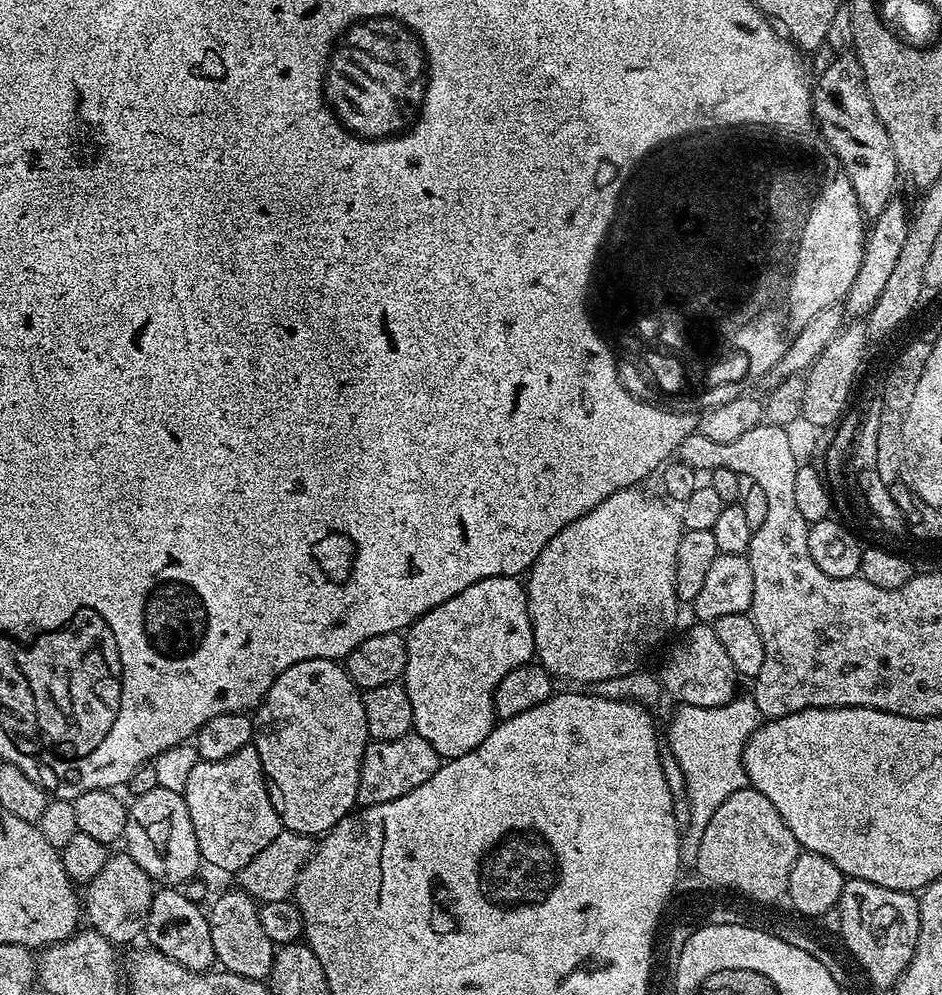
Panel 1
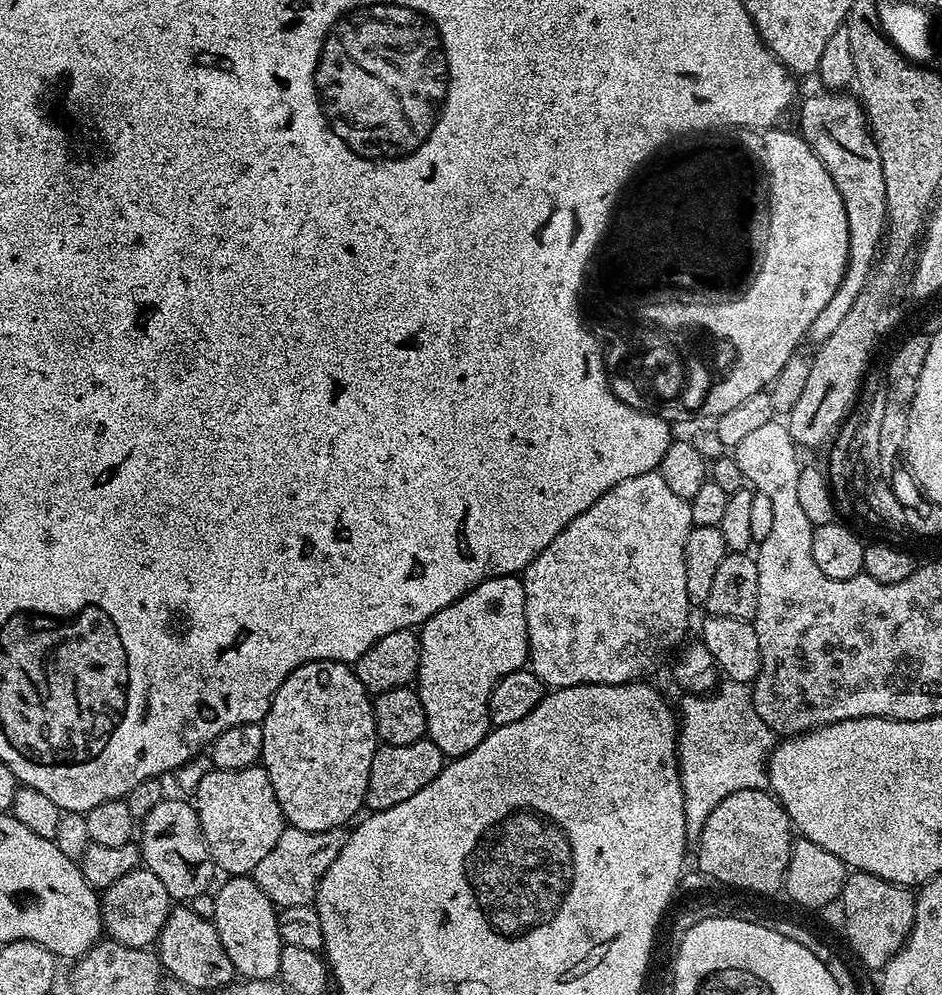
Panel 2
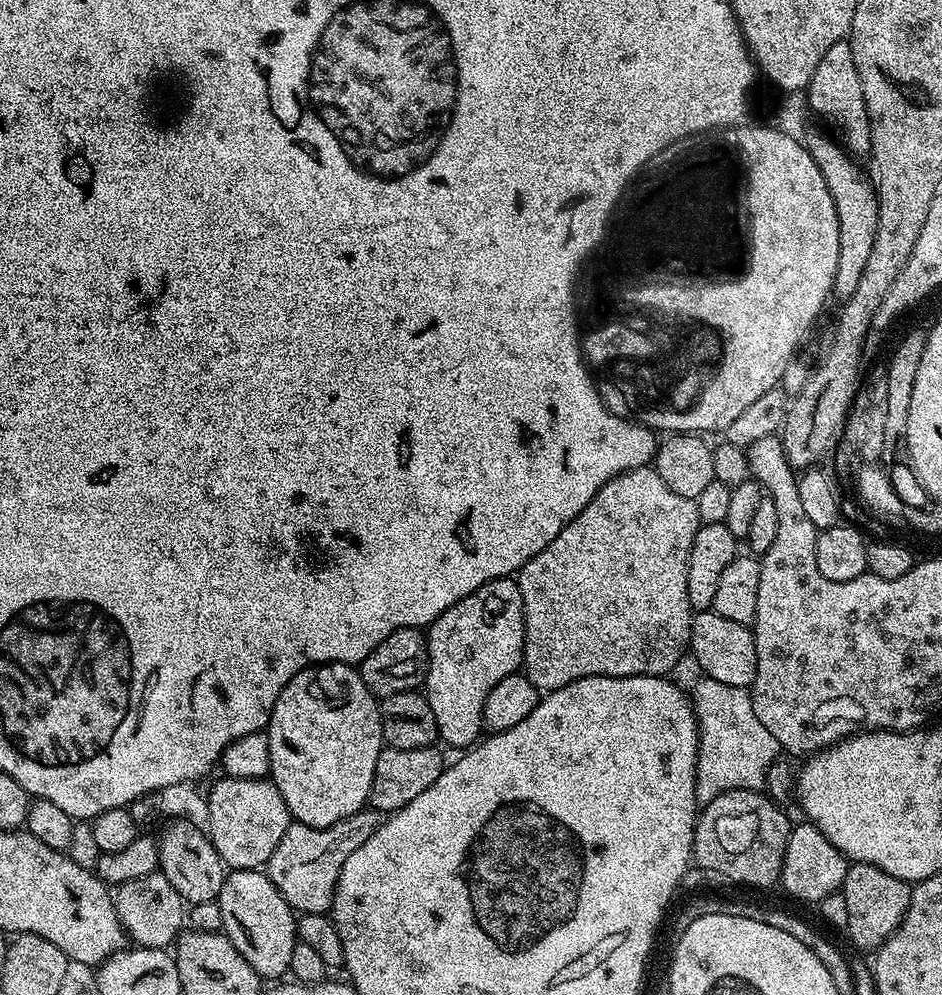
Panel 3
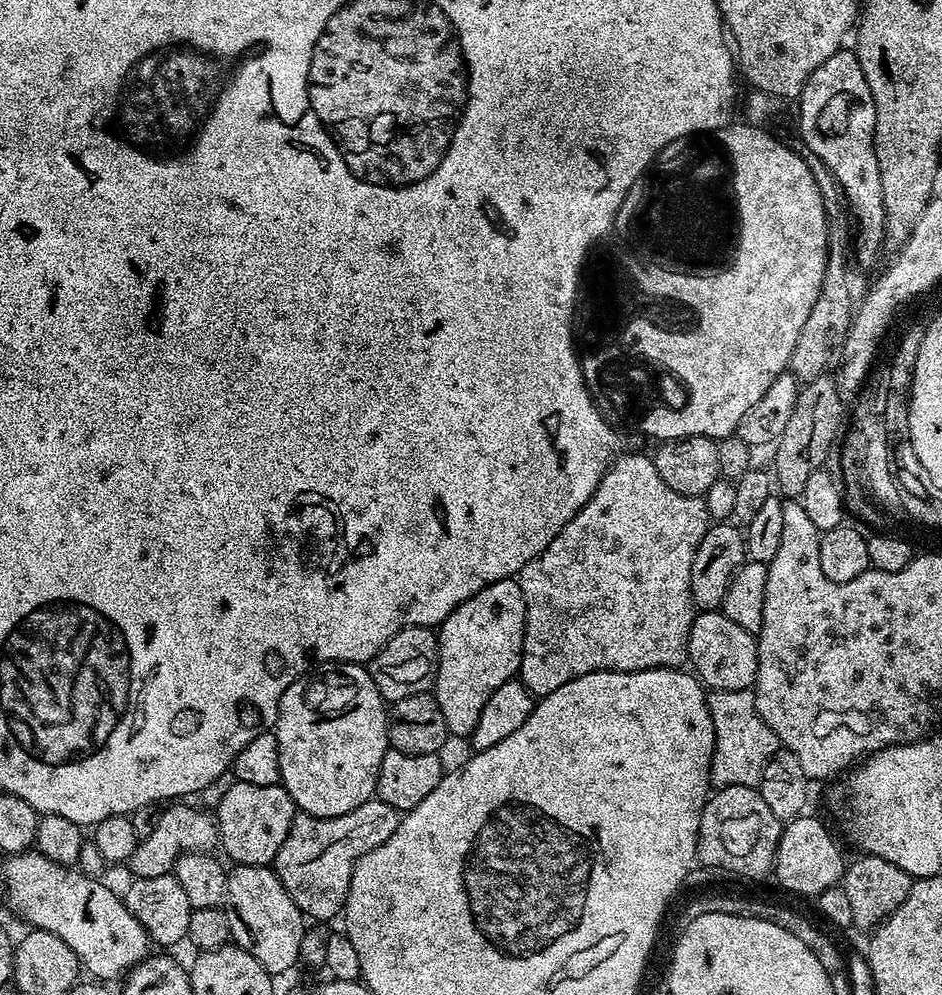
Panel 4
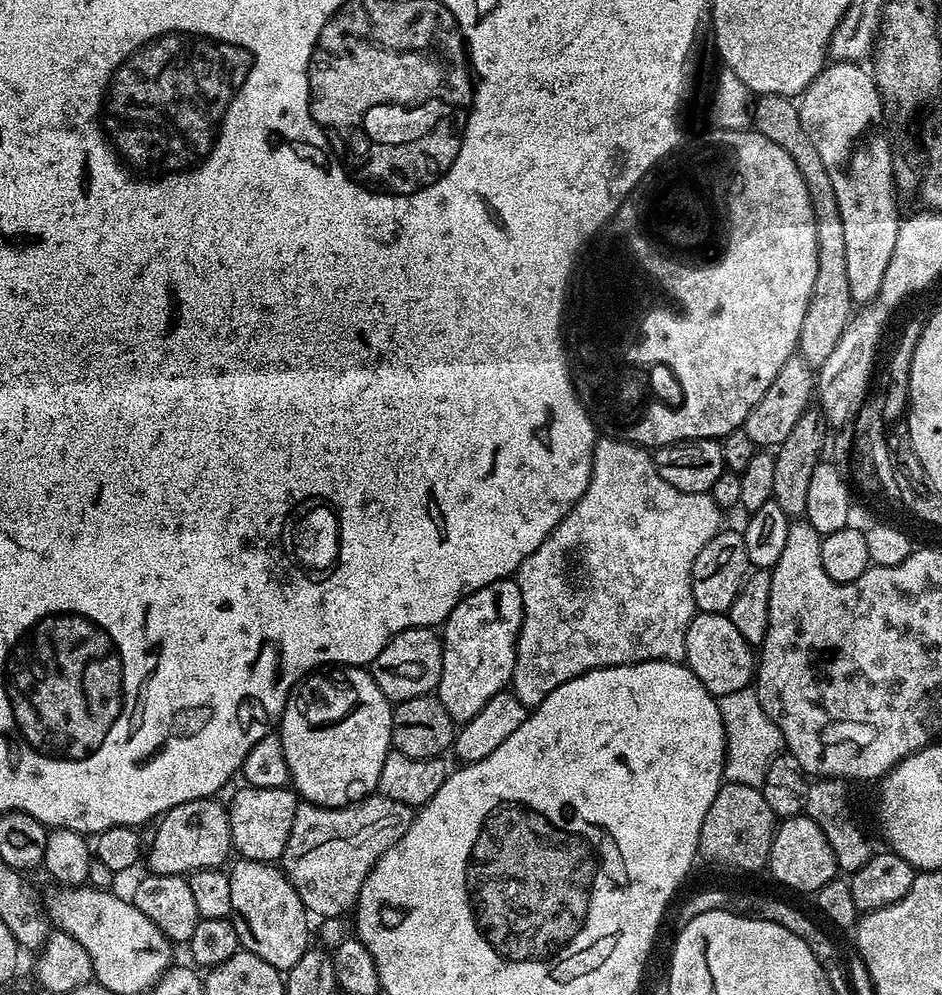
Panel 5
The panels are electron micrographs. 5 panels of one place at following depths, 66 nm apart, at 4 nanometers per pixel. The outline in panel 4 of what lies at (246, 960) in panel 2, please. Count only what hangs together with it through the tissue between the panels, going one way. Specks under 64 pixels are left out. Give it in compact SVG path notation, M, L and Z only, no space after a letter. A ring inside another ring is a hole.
M236 864L228 872L226 911L231 939L236 947L254 954L258 962L273 974L288 972L301 963L299 950L306 929L306 917L286 894L282 882L271 867L263 864Z

